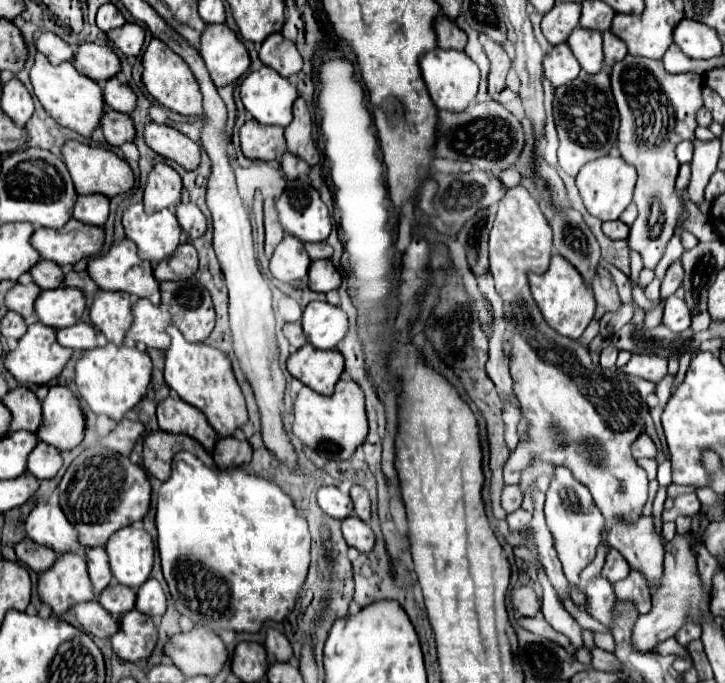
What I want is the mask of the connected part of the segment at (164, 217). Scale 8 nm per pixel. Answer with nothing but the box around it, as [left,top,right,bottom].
[123,202,181,266]

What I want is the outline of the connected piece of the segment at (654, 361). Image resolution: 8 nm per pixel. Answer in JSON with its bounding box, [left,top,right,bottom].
[621,352,667,382]

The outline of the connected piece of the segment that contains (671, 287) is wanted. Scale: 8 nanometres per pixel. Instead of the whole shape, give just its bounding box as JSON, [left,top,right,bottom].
[661,260,683,298]

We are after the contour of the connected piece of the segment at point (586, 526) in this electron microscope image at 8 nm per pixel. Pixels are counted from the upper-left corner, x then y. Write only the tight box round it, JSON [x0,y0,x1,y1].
[545,466,605,588]

